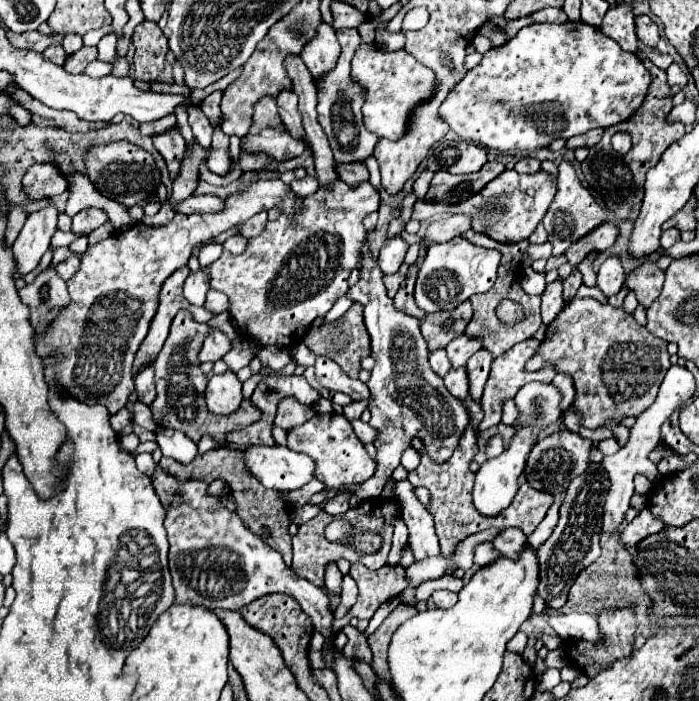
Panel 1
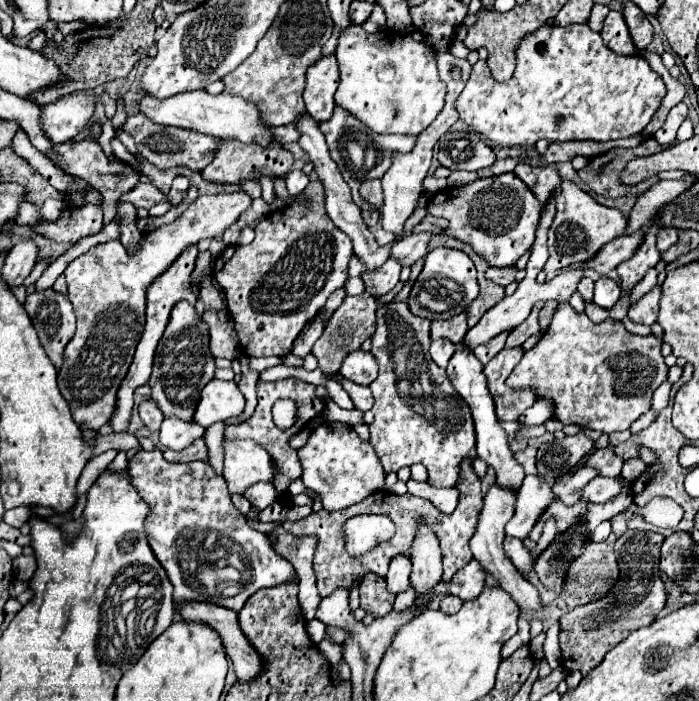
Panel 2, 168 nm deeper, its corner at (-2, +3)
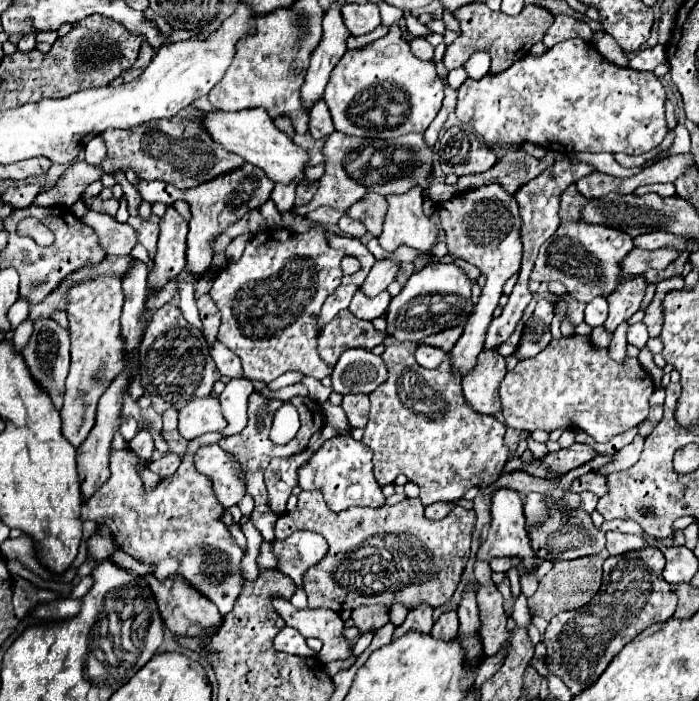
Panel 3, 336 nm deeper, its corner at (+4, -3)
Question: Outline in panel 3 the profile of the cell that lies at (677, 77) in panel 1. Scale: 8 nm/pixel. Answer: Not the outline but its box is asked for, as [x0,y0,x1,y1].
[628,44,666,72]

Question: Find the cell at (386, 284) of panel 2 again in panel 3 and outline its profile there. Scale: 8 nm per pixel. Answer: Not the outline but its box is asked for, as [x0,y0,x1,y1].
[348,290,392,322]

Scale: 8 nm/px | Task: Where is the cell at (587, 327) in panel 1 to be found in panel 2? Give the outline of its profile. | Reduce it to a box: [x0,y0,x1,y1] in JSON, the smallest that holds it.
[508,302,668,432]

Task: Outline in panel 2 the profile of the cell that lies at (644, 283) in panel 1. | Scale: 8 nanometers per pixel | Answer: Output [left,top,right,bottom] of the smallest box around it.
[628,284,662,324]

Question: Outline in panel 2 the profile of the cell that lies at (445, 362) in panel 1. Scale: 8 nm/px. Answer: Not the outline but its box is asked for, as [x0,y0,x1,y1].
[430,340,456,368]

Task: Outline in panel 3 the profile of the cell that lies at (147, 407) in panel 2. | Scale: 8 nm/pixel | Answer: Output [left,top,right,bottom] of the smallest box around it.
[130,430,154,462]

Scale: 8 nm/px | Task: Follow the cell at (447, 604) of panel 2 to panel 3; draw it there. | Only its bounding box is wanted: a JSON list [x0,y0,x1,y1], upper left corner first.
[432,612,458,642]

